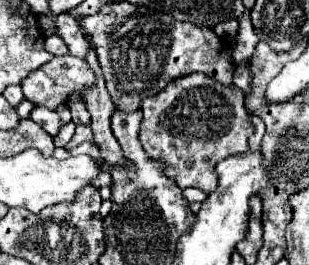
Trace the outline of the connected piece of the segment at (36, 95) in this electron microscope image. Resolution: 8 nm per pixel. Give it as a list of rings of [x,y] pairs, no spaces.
[[[74,55],[54,57],[50,63],[42,65],[38,71],[32,71],[24,83],[24,99],[34,105],[44,105],[56,109],[66,103],[72,93],[78,93],[84,87],[94,85],[94,73],[88,63]]]

